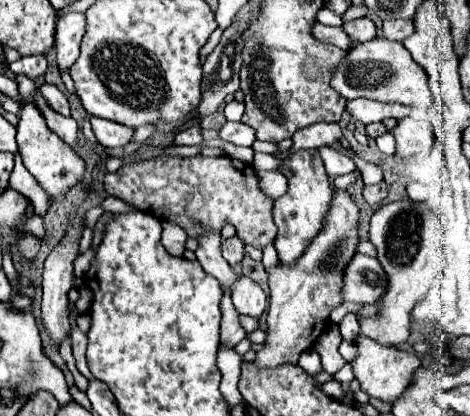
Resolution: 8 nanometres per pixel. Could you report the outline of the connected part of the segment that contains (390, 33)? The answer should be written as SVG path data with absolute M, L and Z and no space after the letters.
M384 20L384 38L402 42L414 32L414 22L412 20Z

